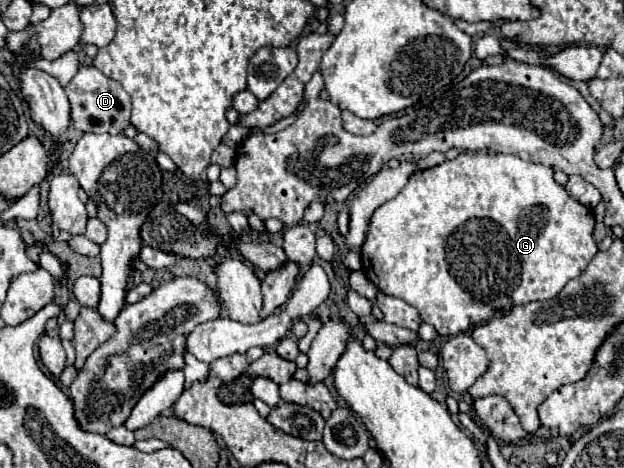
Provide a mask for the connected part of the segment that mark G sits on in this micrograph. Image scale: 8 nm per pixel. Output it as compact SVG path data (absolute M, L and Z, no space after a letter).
M462 152L454 160L444 160L442 164L428 168L428 170L416 170L408 184L398 192L396 198L384 202L370 218L366 242L362 246L362 272L372 280L374 272L374 286L390 296L396 296L410 306L414 306L420 314L420 318L426 324L432 324L440 336L456 336L460 332L466 332L474 328L480 322L488 322L496 312L510 310L516 304L528 304L534 300L550 300L554 298L568 280L580 276L588 262L598 252L598 246L592 238L594 230L594 212L586 206L582 206L578 200L574 200L564 186L556 184L552 178L554 170L544 164L522 160L514 154L498 154L498 152Z

